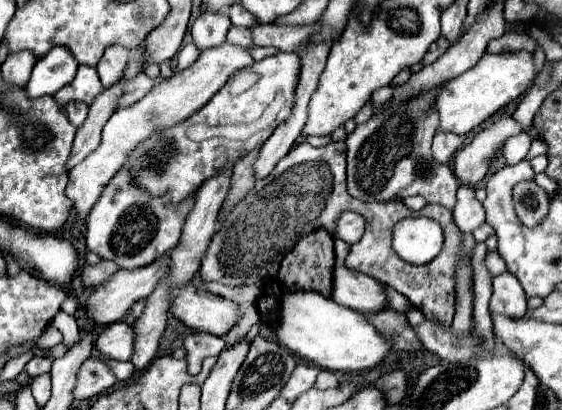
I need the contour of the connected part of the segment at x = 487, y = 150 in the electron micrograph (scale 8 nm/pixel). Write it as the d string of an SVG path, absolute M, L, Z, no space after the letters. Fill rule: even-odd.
M503 114L489 128L481 130L471 144L467 144L455 154L453 170L459 182L465 186L481 184L489 174L491 162L501 152L503 144L511 136L517 136L521 132L523 132L523 126L511 114Z

